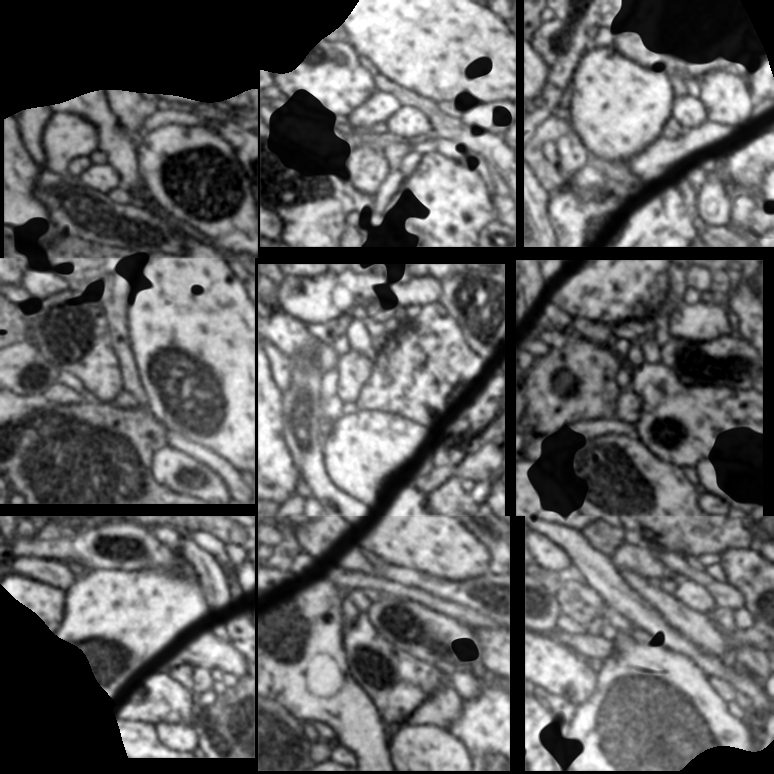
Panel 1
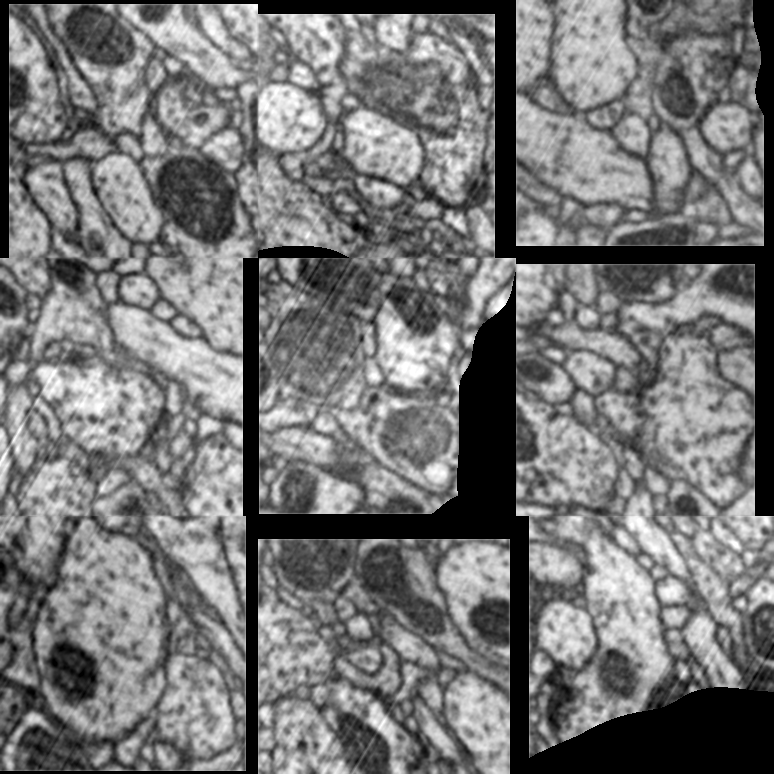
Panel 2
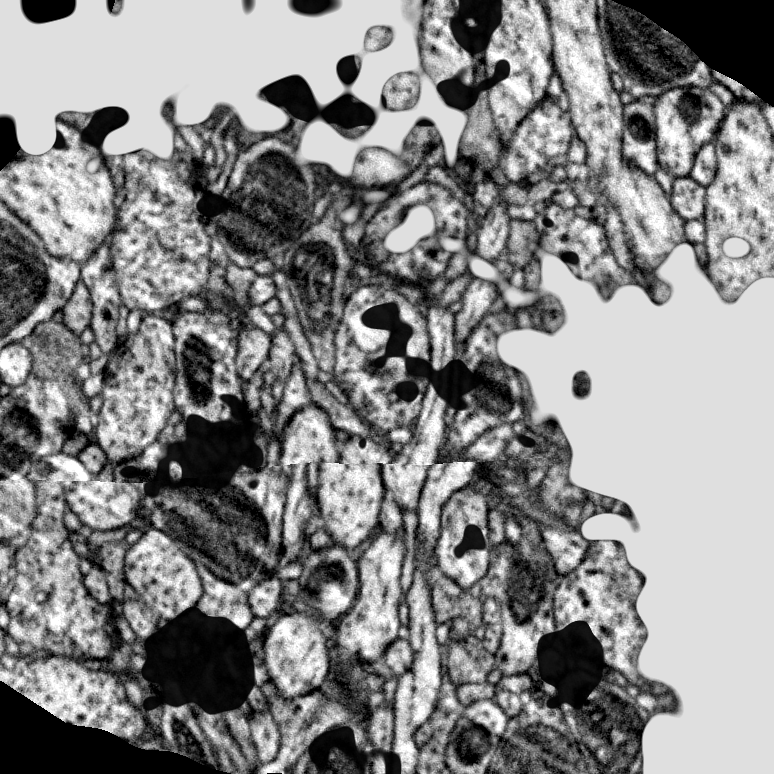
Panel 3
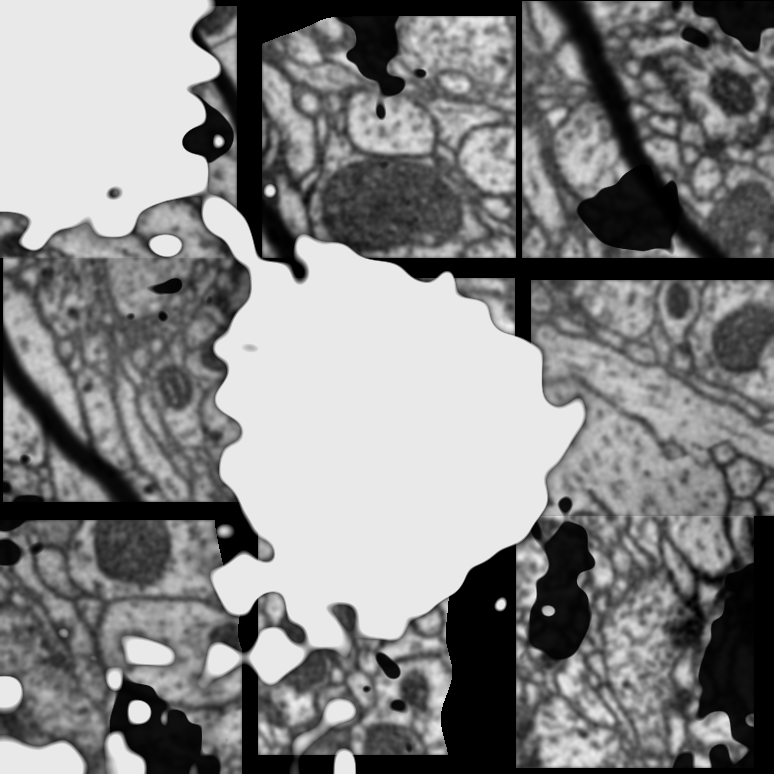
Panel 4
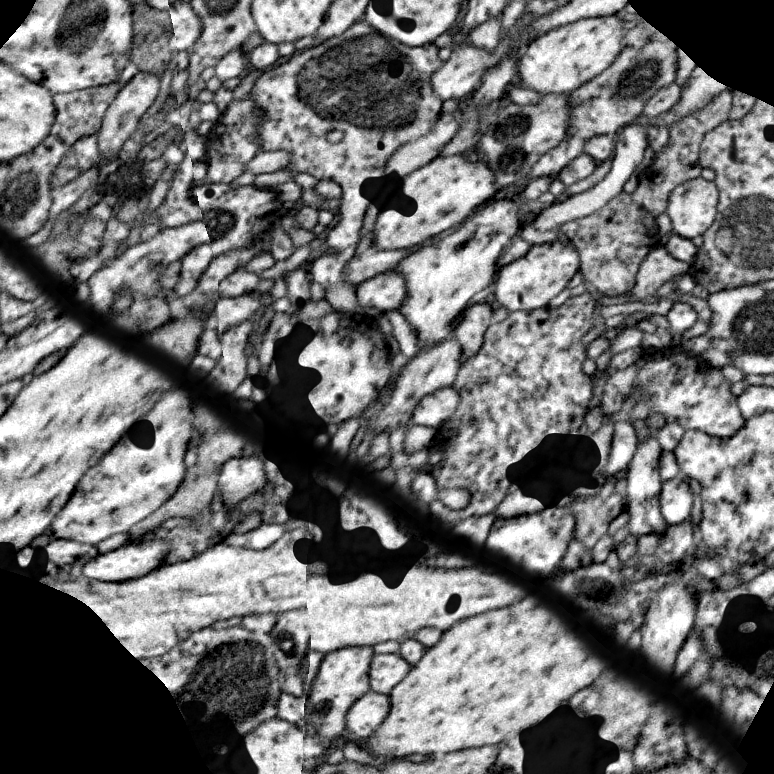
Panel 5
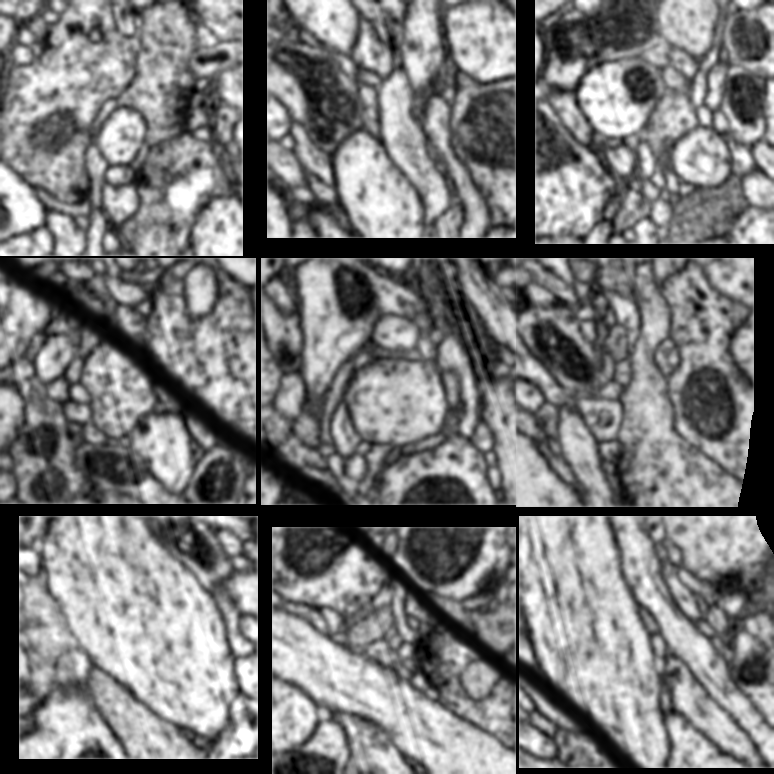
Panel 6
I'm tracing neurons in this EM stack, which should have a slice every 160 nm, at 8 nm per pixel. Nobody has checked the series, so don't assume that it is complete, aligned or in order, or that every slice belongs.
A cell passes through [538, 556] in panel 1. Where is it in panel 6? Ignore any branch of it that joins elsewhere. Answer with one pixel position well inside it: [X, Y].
[391, 333]

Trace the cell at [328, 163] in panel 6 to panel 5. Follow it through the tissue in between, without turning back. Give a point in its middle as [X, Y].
[648, 61]

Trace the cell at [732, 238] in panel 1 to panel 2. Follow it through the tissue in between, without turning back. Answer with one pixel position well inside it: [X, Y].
[581, 279]

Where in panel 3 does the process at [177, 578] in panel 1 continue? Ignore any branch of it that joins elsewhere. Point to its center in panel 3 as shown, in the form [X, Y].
[52, 174]

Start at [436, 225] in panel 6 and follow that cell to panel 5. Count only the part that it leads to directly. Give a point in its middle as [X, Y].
[377, 94]

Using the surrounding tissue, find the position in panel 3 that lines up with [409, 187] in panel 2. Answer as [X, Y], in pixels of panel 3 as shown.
[165, 614]

